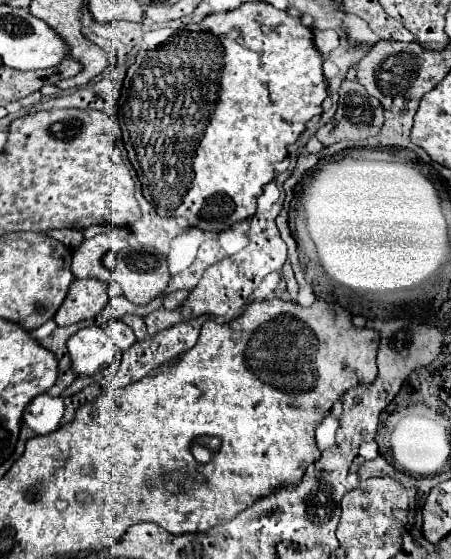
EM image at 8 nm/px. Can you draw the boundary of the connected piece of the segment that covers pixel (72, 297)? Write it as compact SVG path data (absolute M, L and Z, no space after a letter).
M73 280L69 292L55 314L57 326L69 326L99 314L107 304L107 284L101 280Z

